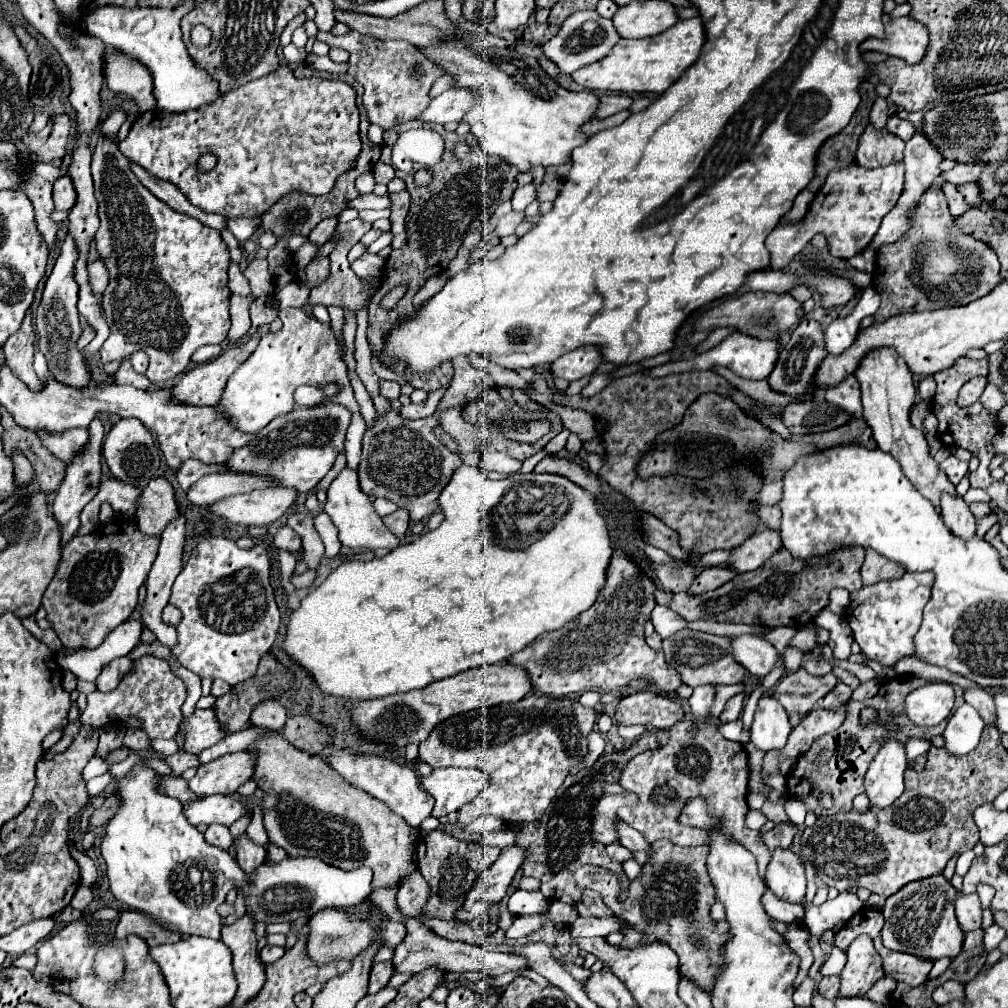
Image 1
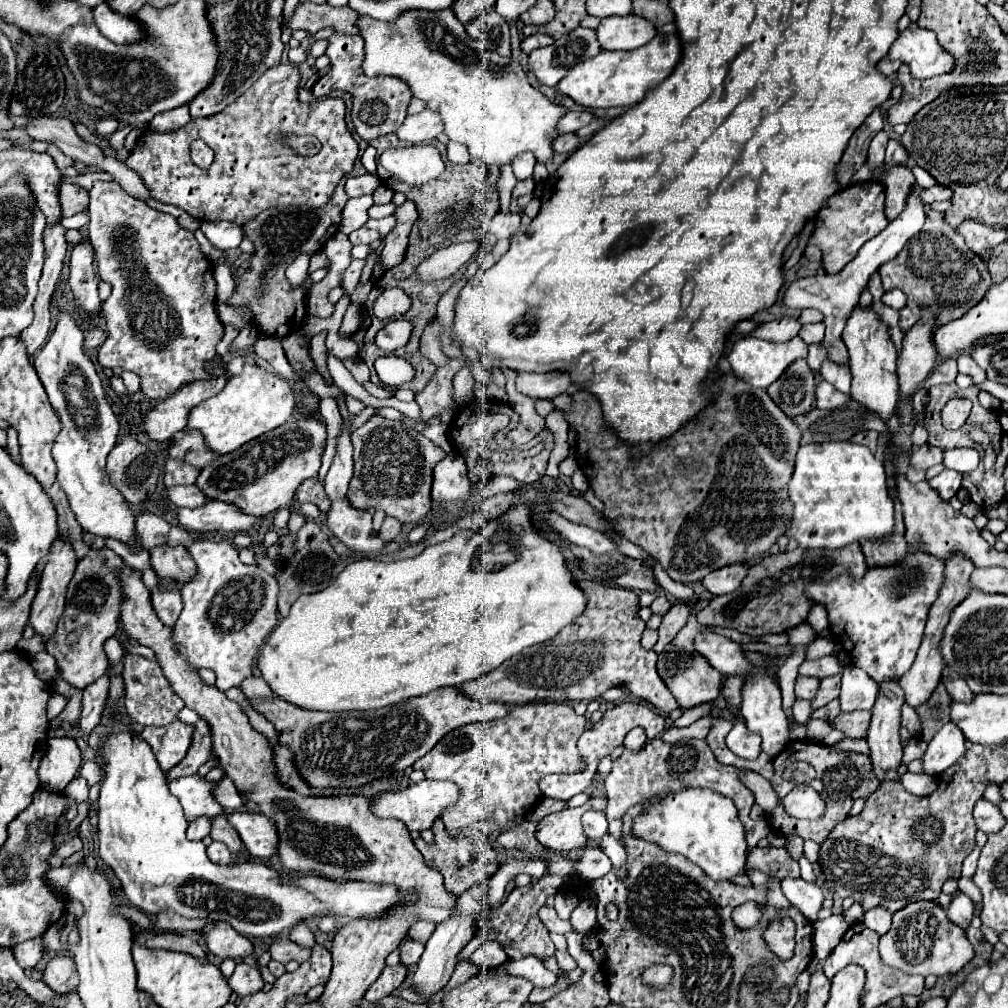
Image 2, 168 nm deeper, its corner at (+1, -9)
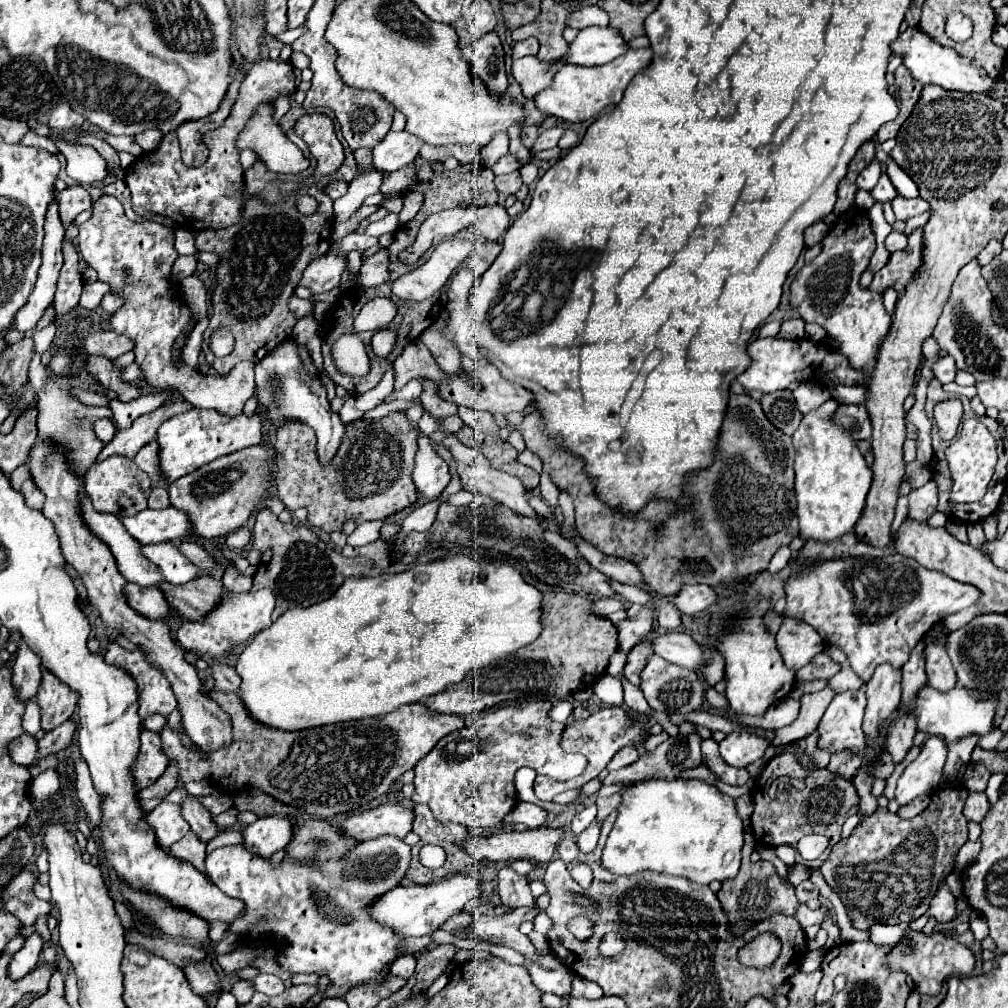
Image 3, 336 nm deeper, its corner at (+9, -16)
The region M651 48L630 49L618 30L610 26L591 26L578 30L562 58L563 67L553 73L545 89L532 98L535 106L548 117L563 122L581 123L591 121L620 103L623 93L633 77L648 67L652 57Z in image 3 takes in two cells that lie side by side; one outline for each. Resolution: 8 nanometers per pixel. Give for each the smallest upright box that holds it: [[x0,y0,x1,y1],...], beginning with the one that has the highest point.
[[562,26,628,66],[532,47,652,124]]

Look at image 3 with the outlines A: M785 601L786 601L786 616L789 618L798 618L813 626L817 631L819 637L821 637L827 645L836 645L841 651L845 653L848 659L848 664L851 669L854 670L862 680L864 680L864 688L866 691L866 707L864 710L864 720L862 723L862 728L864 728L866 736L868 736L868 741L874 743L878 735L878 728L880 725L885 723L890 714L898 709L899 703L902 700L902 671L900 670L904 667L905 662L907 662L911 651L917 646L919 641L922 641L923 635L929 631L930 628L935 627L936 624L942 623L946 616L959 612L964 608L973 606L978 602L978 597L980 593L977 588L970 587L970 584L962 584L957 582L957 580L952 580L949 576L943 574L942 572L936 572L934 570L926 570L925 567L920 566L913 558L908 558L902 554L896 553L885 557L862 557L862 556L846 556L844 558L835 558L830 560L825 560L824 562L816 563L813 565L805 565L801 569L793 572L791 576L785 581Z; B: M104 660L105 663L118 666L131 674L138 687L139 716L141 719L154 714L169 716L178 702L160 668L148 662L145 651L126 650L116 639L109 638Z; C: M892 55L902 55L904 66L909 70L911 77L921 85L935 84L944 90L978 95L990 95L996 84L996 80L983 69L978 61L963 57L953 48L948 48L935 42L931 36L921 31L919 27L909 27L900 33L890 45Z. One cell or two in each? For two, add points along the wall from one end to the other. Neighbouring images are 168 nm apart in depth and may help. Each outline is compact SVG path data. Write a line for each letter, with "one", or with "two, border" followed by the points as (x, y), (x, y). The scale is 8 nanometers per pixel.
A: two, border (899, 669), (891, 663), (883, 662), (864, 683)
B: one
C: one

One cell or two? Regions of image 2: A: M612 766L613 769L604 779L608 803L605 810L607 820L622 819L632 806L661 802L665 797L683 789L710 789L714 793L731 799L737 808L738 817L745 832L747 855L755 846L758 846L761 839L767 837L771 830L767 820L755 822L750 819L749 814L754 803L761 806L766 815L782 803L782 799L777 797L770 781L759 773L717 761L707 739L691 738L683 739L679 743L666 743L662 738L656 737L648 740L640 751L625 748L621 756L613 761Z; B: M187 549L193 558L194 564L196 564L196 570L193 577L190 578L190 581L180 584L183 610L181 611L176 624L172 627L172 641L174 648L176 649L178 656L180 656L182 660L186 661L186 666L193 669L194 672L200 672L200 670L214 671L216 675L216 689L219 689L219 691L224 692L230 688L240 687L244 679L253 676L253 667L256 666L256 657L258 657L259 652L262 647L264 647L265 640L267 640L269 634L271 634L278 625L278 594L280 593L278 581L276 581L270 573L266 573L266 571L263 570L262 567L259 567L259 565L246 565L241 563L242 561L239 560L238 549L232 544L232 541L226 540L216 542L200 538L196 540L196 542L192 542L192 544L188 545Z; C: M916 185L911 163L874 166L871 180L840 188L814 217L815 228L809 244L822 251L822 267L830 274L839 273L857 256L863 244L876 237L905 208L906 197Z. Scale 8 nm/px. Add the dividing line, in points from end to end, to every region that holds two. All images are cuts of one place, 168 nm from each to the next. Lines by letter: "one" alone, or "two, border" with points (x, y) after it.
A: two, border (750, 771), (744, 773), (740, 780), (752, 792), (754, 802)
B: one
C: two, border (871, 180), (880, 180), (883, 183), (885, 188), (883, 206), (885, 214), (890, 219)

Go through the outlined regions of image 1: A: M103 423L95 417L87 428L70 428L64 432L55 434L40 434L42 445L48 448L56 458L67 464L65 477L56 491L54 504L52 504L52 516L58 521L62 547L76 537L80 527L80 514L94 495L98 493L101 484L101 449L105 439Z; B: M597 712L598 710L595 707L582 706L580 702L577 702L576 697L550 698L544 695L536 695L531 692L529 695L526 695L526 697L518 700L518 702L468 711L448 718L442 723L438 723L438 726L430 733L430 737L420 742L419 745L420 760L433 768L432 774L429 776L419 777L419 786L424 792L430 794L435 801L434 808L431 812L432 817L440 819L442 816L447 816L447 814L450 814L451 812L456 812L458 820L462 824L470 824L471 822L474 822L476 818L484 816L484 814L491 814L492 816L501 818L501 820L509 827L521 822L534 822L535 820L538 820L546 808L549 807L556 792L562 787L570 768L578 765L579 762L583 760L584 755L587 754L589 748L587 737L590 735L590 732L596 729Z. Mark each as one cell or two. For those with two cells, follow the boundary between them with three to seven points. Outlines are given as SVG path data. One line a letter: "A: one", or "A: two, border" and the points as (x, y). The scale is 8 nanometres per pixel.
A: two, border (87, 426), (89, 437), (84, 447), (67, 464)
B: two, border (433, 769), (442, 766), (476, 766), (487, 777), (484, 787), (455, 811)

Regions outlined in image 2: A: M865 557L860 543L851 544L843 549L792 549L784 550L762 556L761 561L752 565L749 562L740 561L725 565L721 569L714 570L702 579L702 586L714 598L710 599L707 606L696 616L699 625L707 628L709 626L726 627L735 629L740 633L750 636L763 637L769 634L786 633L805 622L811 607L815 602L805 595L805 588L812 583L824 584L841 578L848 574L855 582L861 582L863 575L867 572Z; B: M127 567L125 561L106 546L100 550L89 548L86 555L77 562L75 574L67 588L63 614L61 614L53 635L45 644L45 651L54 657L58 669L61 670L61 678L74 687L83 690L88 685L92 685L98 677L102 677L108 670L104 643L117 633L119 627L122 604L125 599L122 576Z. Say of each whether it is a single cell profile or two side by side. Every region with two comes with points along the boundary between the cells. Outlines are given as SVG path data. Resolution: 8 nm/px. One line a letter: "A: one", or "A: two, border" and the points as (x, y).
A: two, border (751, 565), (747, 575), (736, 589), (714, 596)
B: one

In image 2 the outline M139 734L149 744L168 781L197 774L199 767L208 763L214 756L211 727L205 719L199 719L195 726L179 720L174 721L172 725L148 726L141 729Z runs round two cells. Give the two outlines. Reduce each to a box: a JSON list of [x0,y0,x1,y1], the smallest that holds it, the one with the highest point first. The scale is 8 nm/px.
[[166,719,213,781],[139,720,194,774]]

